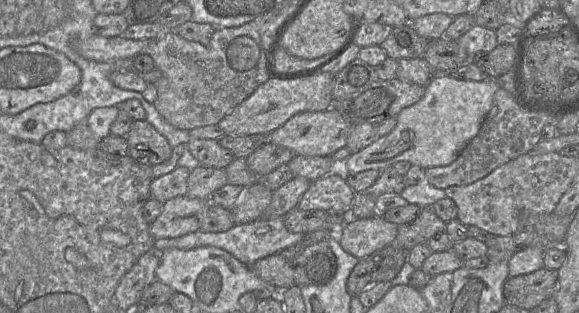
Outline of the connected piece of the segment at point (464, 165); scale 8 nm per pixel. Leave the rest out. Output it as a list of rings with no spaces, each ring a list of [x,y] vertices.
[[[503,88],[494,94],[492,107],[486,115],[478,134],[465,146],[449,165],[425,169],[427,181],[445,190],[450,186],[465,186],[487,176],[497,167],[529,153],[542,139],[542,129],[547,124],[556,125],[559,117],[542,111],[529,111],[519,106],[514,96]]]

